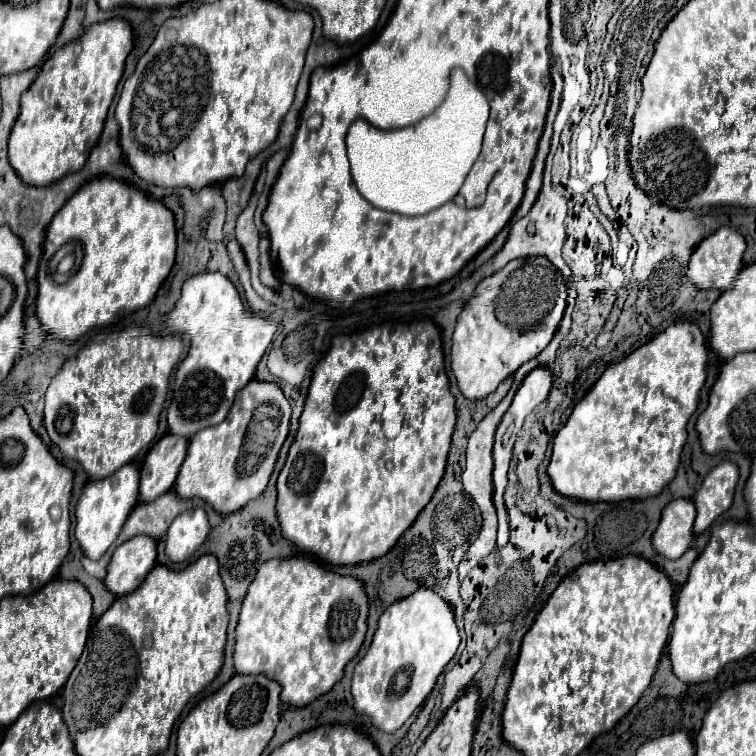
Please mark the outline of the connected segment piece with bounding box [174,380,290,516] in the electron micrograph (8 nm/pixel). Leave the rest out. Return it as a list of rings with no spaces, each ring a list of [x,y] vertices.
[[[248,382],[236,394],[234,406],[222,424],[204,428],[190,438],[188,456],[180,466],[174,492],[180,498],[202,498],[224,516],[244,508],[264,492],[288,436],[288,422],[290,402],[284,392],[274,382]]]

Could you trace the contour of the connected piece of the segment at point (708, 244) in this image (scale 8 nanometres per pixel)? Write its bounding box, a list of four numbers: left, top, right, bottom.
[688,226,746,290]

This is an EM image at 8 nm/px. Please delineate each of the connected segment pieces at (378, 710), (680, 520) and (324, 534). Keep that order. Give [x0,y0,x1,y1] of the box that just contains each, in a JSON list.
[[354,588,460,732],[652,500,696,560],[276,320,456,564]]

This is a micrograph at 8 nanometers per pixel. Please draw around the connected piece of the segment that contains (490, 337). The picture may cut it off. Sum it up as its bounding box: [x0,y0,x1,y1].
[452,256,564,400]

